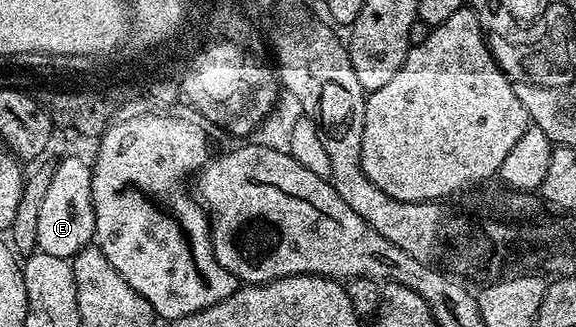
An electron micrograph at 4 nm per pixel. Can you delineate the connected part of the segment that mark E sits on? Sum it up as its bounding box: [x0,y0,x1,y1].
[37,156,96,260]

